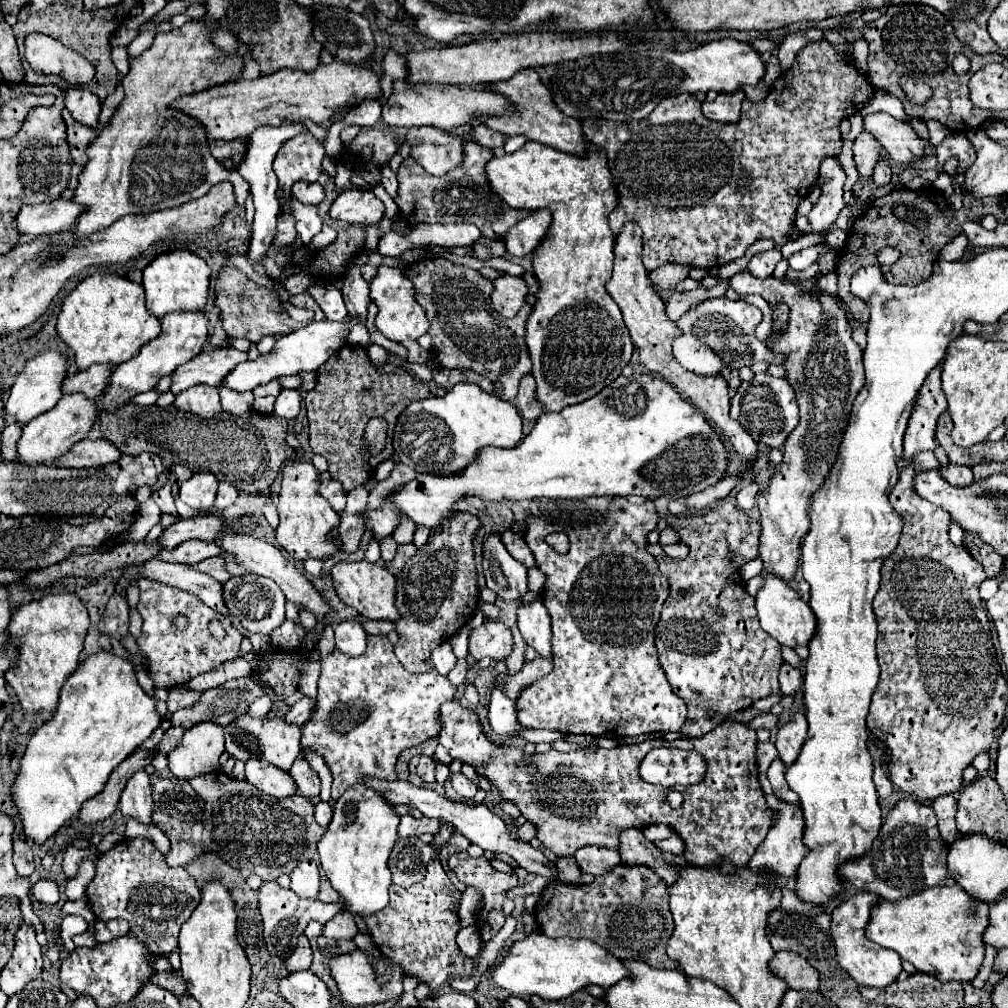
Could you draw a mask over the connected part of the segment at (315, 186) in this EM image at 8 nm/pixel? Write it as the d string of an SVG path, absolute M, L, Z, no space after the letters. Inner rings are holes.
M296 182L292 186L292 194L304 204L320 204L324 198L324 188L318 182Z

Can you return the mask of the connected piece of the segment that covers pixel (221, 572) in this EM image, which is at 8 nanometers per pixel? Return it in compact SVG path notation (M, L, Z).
M216 556L216 558L208 558L208 560L202 560L200 564L196 564L196 566L192 566L192 568L200 570L200 572L204 572L204 574L208 574L208 576L214 576L218 582L224 582L226 578L230 578L230 574L226 572L224 560L222 560L220 556Z

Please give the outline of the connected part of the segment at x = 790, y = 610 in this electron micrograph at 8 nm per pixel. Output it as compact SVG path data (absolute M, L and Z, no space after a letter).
M768 574L764 588L756 594L756 610L758 610L758 618L760 618L760 626L772 636L776 638L782 646L806 646L810 642L810 638L816 634L816 626L818 620L812 612L812 608L800 598L800 594L790 588L786 582L782 582L780 578L774 578Z

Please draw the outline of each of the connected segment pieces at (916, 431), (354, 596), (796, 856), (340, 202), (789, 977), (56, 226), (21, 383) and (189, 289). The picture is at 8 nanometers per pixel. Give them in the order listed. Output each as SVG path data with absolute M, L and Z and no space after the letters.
M936 366L928 378L926 386L922 386L922 394L918 394L918 406L910 416L910 426L904 438L904 458L910 460L920 450L936 448L936 420L946 410L946 396L940 388L940 366Z
M368 560L362 562L338 562L334 564L332 582L346 606L356 608L362 616L370 620L392 620L396 622L400 618L400 612L396 608L396 578L388 572L382 564L370 564Z
M774 794L766 796L768 806L770 808L778 806L778 810L782 810L782 814L778 814L778 822L770 828L766 840L756 848L754 856L748 862L748 868L750 870L768 870L772 876L778 876L778 878L796 878L800 862L808 856L808 846L802 842L802 836L804 836L802 810L798 804L788 804L782 800L778 800L778 804L776 804L776 800L778 798Z
M350 188L336 198L330 216L348 224L378 224L384 216L384 204L370 190Z
M790 950L776 952L770 960L770 970L774 976L786 980L786 984L794 990L816 992L820 986L820 974L802 956Z
M54 200L42 204L24 204L20 212L14 216L14 228L32 238L52 236L62 230L68 230L78 214L82 214L82 206L70 200Z
M54 350L42 352L36 358L26 362L24 370L18 374L14 386L10 388L10 396L8 396L8 402L4 406L4 410L16 418L16 424L20 428L24 428L32 418L52 410L52 406L62 398L60 386L62 386L64 372L66 372L66 360L64 360L64 356L60 356Z
M176 250L160 254L142 272L142 286L146 292L146 308L156 318L164 318L170 312L200 312L208 298L208 278L210 268L202 258L192 252Z

